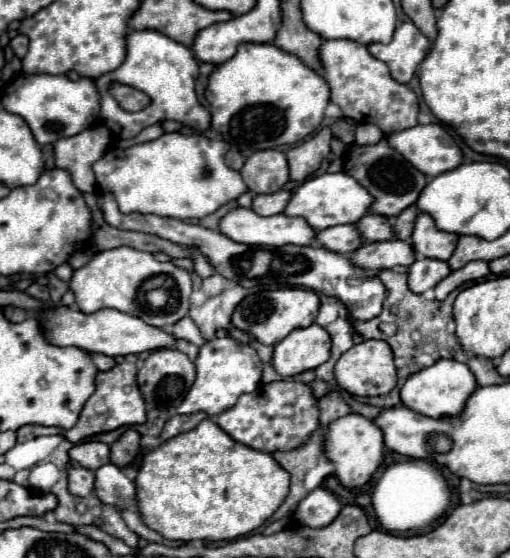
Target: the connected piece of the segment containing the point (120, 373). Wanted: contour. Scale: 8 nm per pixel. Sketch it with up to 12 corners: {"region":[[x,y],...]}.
{"region":[[136,356],[96,374],[70,430],[30,424],[16,440],[60,434],[72,444],[146,422]]}

